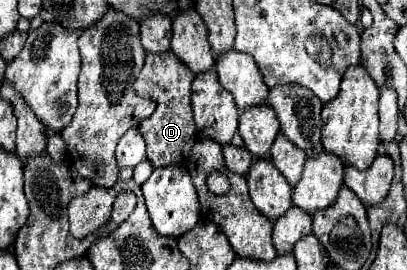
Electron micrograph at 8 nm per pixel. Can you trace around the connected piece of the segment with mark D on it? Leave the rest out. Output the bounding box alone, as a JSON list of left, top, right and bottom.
[134,52,196,168]

